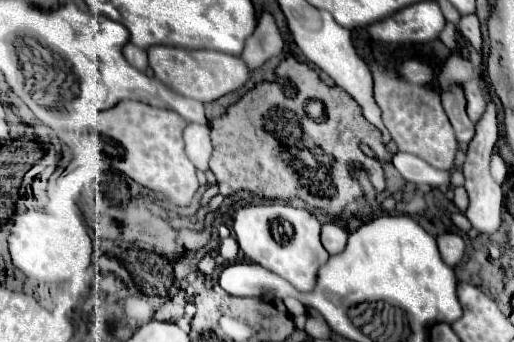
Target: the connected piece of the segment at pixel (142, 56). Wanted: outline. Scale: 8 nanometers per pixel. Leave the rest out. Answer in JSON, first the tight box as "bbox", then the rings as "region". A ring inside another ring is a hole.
{"bbox":[123,43,147,71],"region":[[[127,43],[127,45],[123,47],[123,55],[125,55],[125,59],[127,59],[133,67],[137,67],[139,71],[145,71],[145,69],[147,69],[147,51],[135,47],[133,43]]]}

